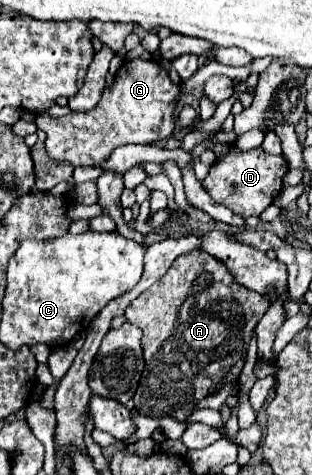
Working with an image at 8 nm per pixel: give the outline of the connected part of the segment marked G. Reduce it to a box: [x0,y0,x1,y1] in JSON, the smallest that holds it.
[34,59,180,167]

